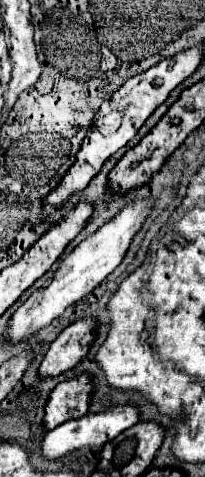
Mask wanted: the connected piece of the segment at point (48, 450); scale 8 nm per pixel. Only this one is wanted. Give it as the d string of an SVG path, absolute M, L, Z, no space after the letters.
M114 405L100 413L88 413L78 419L70 419L68 423L60 423L58 427L54 427L52 431L46 433L42 453L46 459L60 459L80 447L102 447L104 443L108 443L116 435L120 435L124 429L136 425L138 417L140 417L140 409L136 405Z

